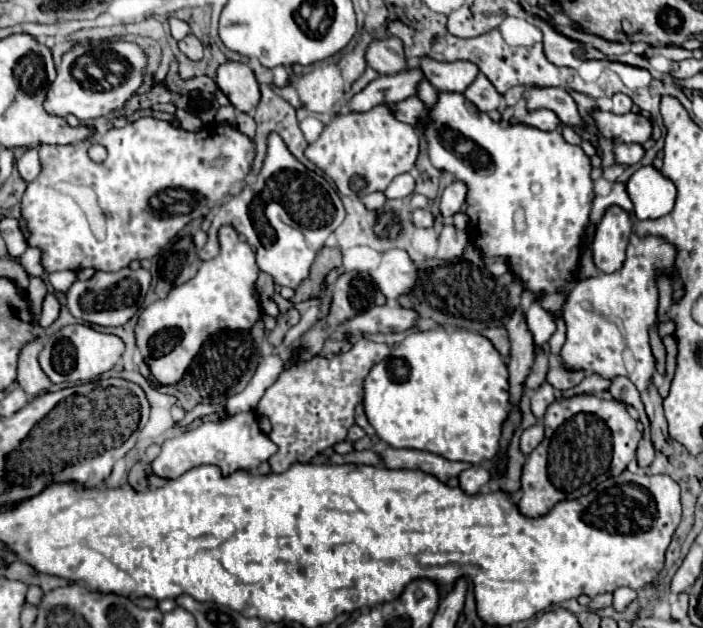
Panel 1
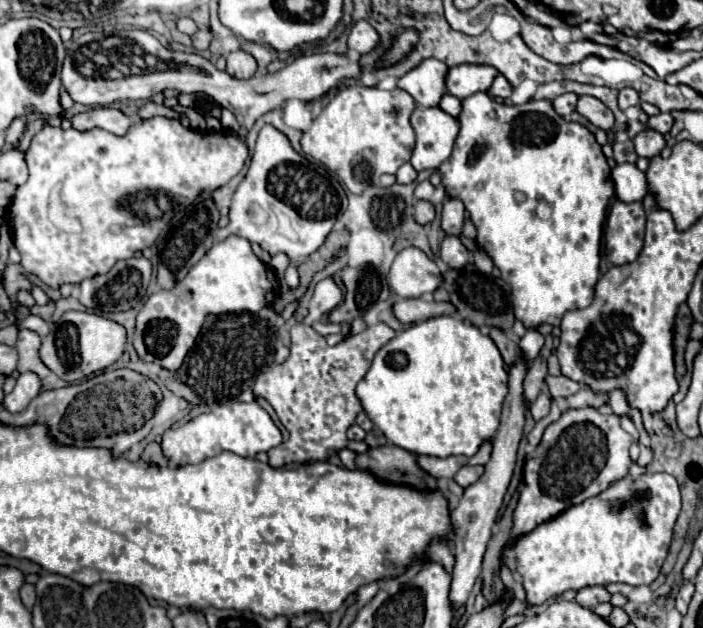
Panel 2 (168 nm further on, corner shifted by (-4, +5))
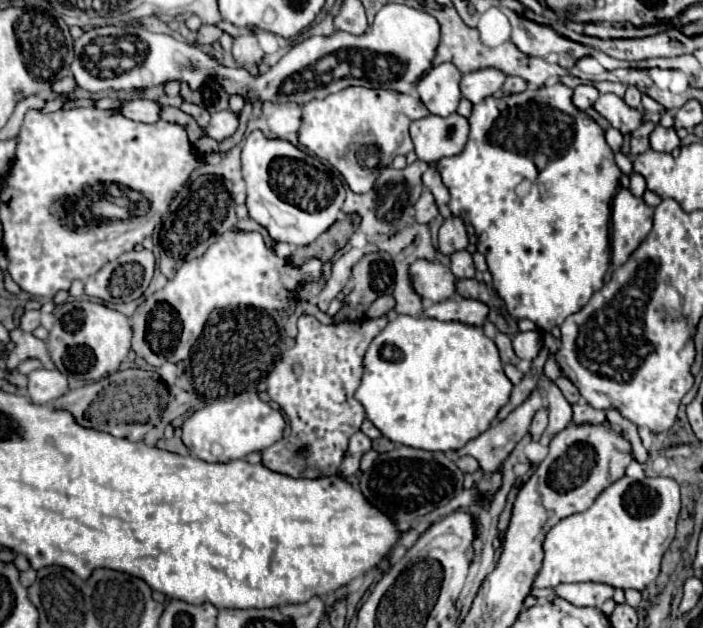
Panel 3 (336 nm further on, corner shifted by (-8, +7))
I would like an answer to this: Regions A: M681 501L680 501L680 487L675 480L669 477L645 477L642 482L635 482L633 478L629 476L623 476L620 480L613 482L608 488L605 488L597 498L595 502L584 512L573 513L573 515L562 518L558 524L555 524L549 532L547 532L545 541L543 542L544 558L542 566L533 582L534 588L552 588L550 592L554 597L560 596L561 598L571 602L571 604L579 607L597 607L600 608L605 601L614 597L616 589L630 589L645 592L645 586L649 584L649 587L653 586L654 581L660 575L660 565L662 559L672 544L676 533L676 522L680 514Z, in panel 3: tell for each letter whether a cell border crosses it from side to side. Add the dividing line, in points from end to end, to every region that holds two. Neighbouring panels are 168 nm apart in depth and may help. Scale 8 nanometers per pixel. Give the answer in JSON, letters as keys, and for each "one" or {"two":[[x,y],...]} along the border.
{"A":{"two":[[552,588],[561,583],[580,581],[606,583],[616,588]]}}

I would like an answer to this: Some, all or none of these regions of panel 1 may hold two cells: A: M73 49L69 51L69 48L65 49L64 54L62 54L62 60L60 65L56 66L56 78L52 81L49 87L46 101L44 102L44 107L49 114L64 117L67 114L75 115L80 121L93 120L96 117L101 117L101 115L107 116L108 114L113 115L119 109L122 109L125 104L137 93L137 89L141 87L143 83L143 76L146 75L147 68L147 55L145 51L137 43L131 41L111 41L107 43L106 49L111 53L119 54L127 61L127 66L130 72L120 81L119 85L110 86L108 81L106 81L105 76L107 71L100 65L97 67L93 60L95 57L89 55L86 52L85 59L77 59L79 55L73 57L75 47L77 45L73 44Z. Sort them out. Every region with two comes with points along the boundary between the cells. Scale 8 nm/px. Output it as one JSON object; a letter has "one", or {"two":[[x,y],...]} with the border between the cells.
{"A":"one"}

